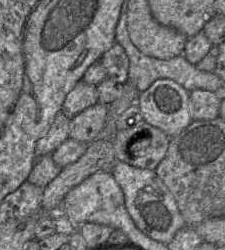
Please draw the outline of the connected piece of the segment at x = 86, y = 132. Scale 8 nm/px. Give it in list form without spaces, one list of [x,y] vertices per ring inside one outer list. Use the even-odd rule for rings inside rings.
[[[96,103],[71,118],[69,138],[90,144],[102,136],[108,105]]]

